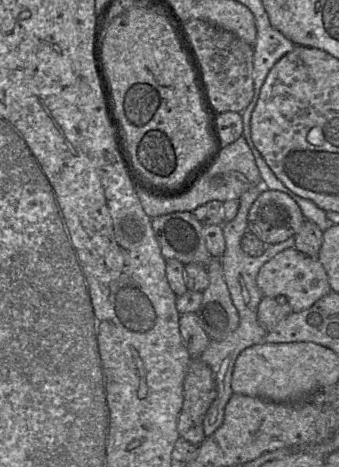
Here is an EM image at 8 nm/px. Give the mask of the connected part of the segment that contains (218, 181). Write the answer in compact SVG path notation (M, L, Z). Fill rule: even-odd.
M242 135L233 143L223 146L212 166L186 191L175 195L161 195L140 183L136 184L136 190L145 213L154 218L173 212L193 212L212 200L226 202L239 199L244 192L257 185L262 185L260 173L253 153Z

